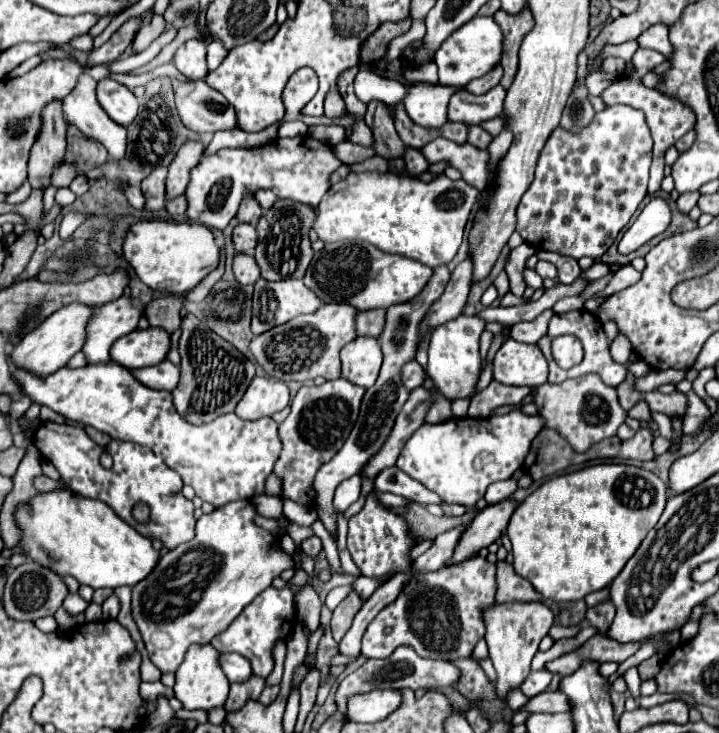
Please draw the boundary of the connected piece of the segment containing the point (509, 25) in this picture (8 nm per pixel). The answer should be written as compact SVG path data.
M527 8L527 12L523 12L523 16L519 16L519 20L515 20L515 16L507 16L503 10L499 10L495 16L495 22L499 24L501 32L503 32L503 56L501 56L501 66L505 70L501 86L505 90L509 90L515 72L517 72L517 54L519 54L519 46L525 38L527 32L531 32L533 28L533 18L531 12Z

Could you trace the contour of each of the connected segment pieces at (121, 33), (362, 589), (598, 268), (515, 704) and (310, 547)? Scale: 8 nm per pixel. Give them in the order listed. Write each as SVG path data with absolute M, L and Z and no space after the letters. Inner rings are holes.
M139 16L129 18L101 48L97 48L97 50L91 52L89 62L91 64L105 64L105 62L117 60L125 52L125 48L129 46L129 42L133 40L133 34L139 28L139 22L141 22Z
M359 576L353 584L353 588L363 596L363 600L367 600L367 596L371 596L371 592L375 592L377 588L381 586L381 580L379 578L365 578L365 576Z
M595 262L589 269L582 271L579 277L593 281L606 276L609 272L609 265L603 262Z
M515 689L509 692L507 696L507 703L513 712L516 712L521 707L523 707L527 702L529 701L529 698L527 698L521 690Z
M311 536L311 538L307 538L307 540L301 544L301 548L305 550L305 554L309 554L311 558L315 558L315 556L319 554L319 550L321 550L321 540L319 540L317 536Z

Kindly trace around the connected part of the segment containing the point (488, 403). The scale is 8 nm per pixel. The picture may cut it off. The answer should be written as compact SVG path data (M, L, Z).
M491 382L485 390L473 396L469 406L471 418L489 418L499 406L515 406L521 404L524 397L529 396L529 387L505 386L499 382Z

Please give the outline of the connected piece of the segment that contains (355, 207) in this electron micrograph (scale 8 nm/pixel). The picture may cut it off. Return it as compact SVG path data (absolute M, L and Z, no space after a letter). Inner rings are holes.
M349 172L347 178L333 184L323 200L319 202L319 218L315 220L315 232L323 242L335 240L363 240L387 254L401 254L413 258L429 268L437 268L439 264L449 264L457 254L465 224L475 208L477 202L477 188L471 188L465 180L449 180L447 176L439 176L433 182L423 182L419 178L395 176L395 174L381 174L381 172Z

